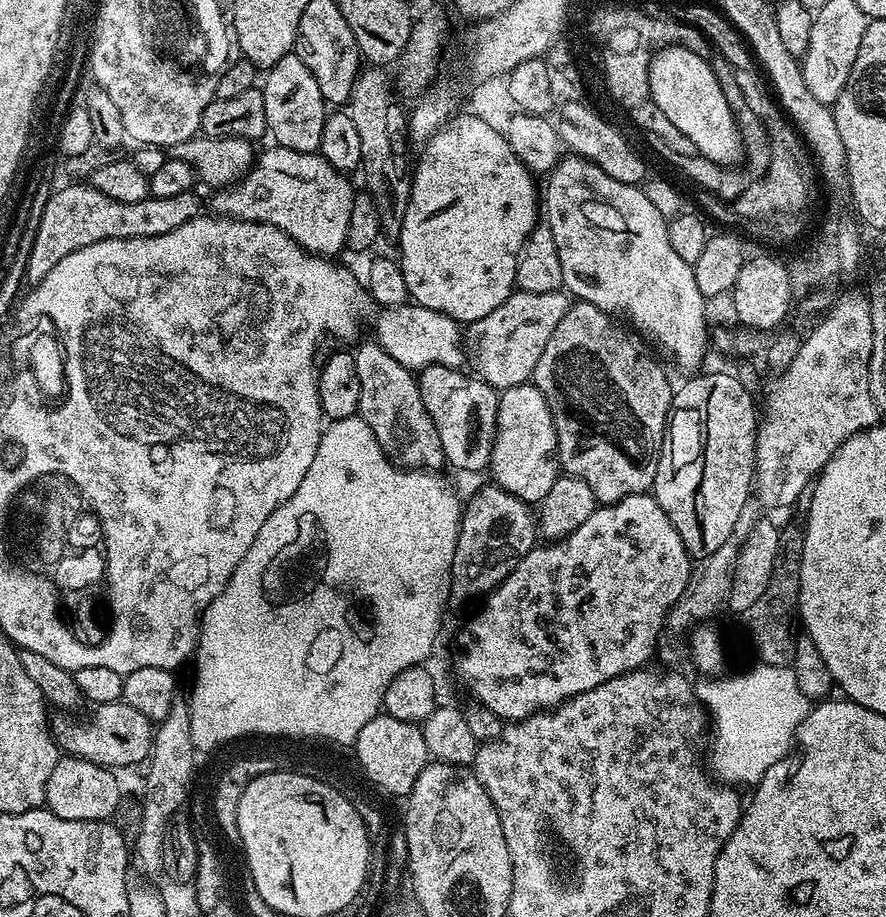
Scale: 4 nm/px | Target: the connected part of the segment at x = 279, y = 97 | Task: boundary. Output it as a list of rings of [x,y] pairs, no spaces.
[[[294,54],[284,56],[273,68],[267,69],[262,80],[262,91],[266,102],[268,132],[282,148],[299,152],[316,152],[322,142],[322,130],[326,119],[326,101],[314,74]]]

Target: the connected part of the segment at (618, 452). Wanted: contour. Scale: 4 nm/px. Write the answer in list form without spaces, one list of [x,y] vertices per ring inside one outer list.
[[[573,303],[558,326],[554,326],[554,334],[550,334],[550,342],[546,342],[546,350],[542,350],[532,375],[552,410],[559,467],[567,475],[582,478],[601,505],[651,489],[666,444],[674,395],[674,384],[668,381],[667,374],[619,326],[598,306]]]

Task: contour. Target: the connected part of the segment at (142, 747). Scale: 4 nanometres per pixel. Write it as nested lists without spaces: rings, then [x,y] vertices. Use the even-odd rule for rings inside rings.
[[[123,702],[97,704],[93,712],[96,713],[88,721],[72,716],[76,714],[56,714],[60,716],[51,717],[50,731],[61,753],[80,756],[83,760],[113,770],[128,768],[131,764],[143,765],[152,755],[154,724],[144,714],[138,714],[138,710]]]

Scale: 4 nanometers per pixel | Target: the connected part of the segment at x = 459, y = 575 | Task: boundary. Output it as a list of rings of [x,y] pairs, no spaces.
[[[488,482],[485,488],[480,488],[463,505],[460,514],[460,533],[456,535],[456,549],[452,559],[452,574],[450,577],[450,596],[454,601],[464,604],[467,600],[483,598],[493,592],[518,566],[518,562],[538,544],[538,520],[533,509],[514,494],[502,490],[495,482]]]

